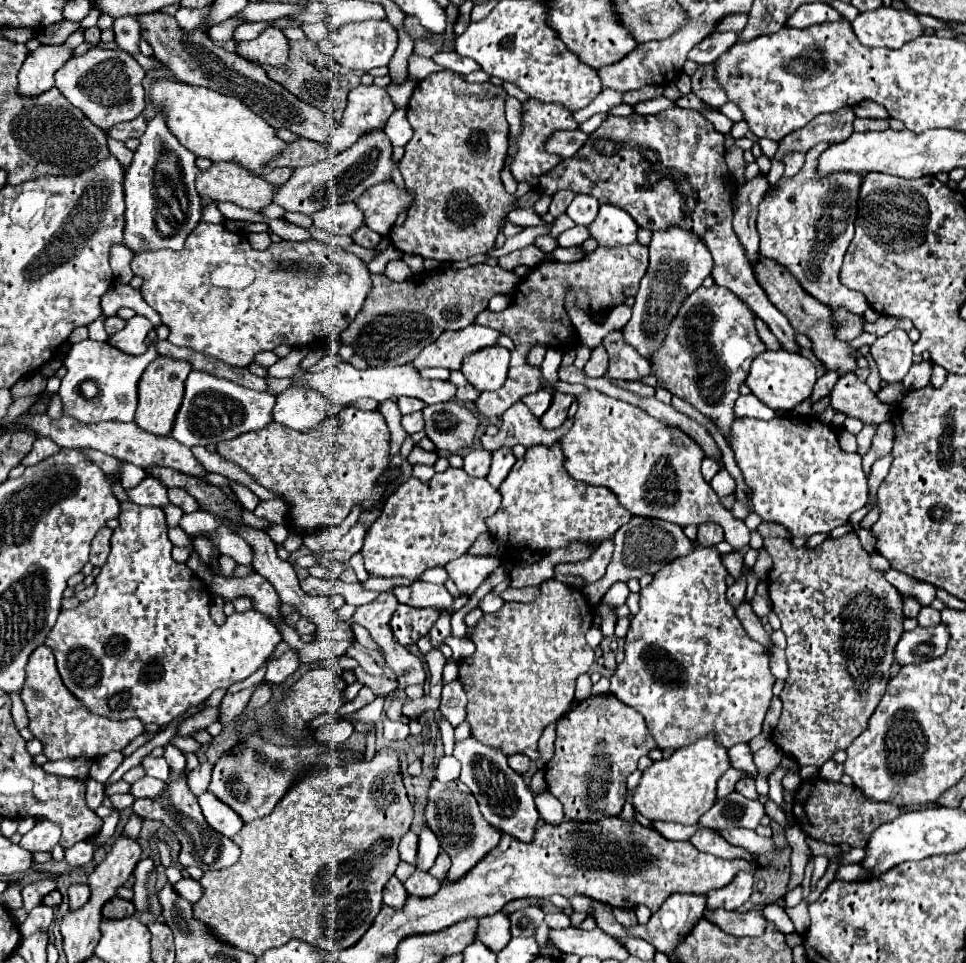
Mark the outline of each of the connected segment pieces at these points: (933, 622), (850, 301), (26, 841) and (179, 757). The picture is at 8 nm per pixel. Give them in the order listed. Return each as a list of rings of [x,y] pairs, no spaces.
[[[925,606],[925,608],[921,608],[917,622],[919,622],[919,626],[937,626],[941,622],[941,614],[939,614],[939,610]]]
[[[827,144],[813,146],[805,154],[803,168],[793,178],[769,184],[757,214],[757,232],[761,238],[759,254],[791,272],[815,300],[829,308],[845,308],[851,314],[863,315],[869,308],[865,296],[839,282],[839,268],[853,238],[863,174],[835,172],[827,178],[815,178],[815,166],[823,150],[827,150]]]
[[[43,820],[37,822],[35,828],[21,838],[19,846],[29,852],[51,852],[53,846],[59,842],[59,838],[61,838],[61,828],[55,822]]]
[[[167,744],[163,758],[167,760],[167,764],[169,764],[171,770],[175,770],[175,772],[183,772],[185,770],[185,756],[183,756],[183,752],[179,748]]]

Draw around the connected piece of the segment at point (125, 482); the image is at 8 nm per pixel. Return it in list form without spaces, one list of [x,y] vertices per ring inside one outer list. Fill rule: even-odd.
[[[123,464],[121,468],[121,486],[125,490],[131,490],[131,486],[139,486],[139,482],[145,478],[145,474],[139,470],[139,466],[131,466],[131,464]]]

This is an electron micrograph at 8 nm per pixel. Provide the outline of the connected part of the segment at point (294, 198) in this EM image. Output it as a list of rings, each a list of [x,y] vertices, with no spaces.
[[[383,130],[365,134],[349,150],[337,154],[335,158],[323,160],[323,162],[307,166],[307,168],[295,168],[291,178],[275,190],[273,202],[283,206],[287,212],[301,212],[307,216],[311,216],[317,210],[331,206],[331,204],[353,202],[369,186],[391,178],[391,170],[395,168],[395,164],[391,160],[391,148],[393,146]]]

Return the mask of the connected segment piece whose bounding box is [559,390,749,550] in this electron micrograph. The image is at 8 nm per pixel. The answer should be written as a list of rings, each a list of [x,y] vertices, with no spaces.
[[[587,390],[577,396],[579,410],[575,414],[571,430],[559,440],[561,450],[565,456],[565,470],[575,480],[587,482],[591,486],[603,486],[609,488],[619,504],[627,508],[633,516],[643,518],[659,518],[673,524],[703,524],[703,522],[717,522],[724,531],[724,539],[735,548],[743,550],[749,544],[749,528],[743,520],[737,520],[731,516],[729,510],[725,510],[719,504],[719,498],[715,490],[703,480],[701,476],[701,460],[705,458],[701,446],[687,436],[683,430],[675,426],[667,426],[659,422],[657,418],[649,416],[637,406],[631,406],[627,402],[609,398],[597,390]]]

